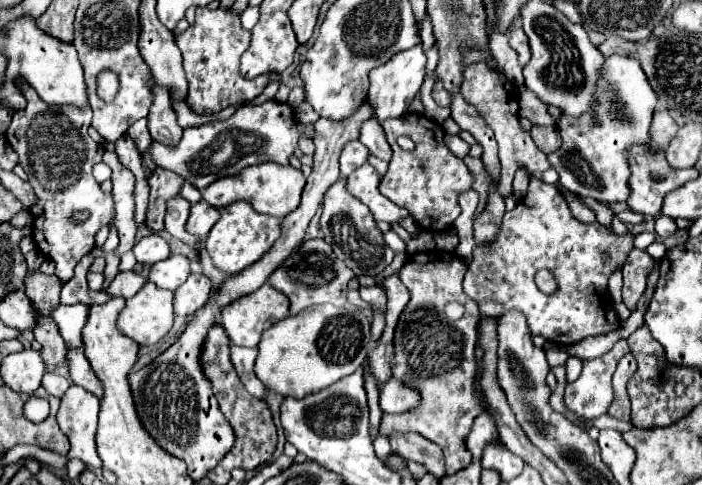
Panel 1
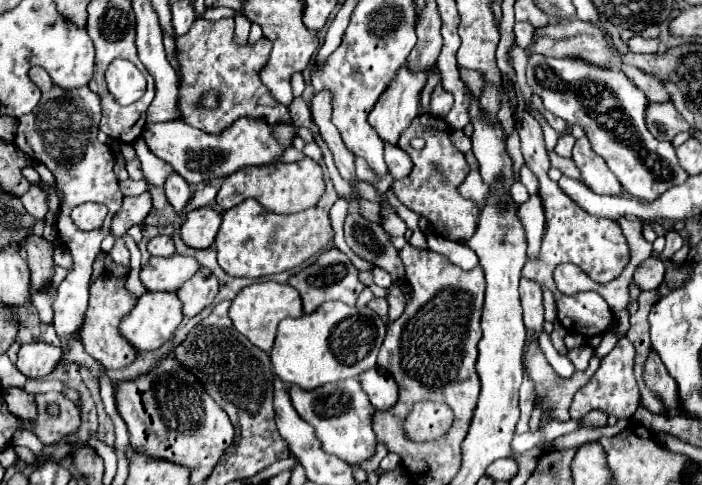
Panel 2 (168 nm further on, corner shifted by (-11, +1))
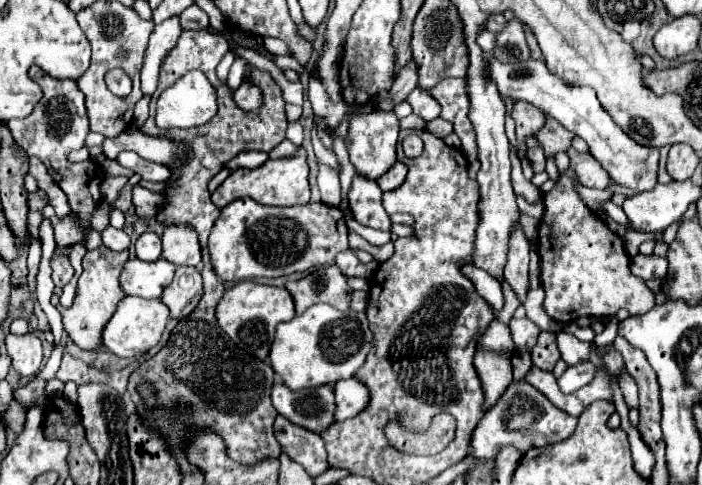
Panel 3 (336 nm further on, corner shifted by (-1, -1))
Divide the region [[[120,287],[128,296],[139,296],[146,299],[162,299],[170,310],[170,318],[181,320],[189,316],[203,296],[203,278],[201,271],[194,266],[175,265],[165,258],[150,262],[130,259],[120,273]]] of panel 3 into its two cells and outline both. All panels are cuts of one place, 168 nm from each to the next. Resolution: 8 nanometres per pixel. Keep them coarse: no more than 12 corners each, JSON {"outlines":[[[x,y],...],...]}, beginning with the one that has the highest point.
{"outlines":[[[130,259],[120,273],[128,296],[161,299],[177,265]],[[177,265],[161,295],[170,318],[189,316],[203,296],[201,271]]]}

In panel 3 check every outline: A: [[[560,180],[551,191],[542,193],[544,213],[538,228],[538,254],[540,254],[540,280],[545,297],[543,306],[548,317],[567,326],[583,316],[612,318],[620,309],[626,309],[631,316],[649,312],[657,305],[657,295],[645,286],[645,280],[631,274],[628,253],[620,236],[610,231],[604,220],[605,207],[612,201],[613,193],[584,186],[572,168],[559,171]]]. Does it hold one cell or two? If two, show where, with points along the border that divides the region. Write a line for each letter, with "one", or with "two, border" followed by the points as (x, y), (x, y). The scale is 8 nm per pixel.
A: two, border (561, 177), (567, 176), (579, 197), (596, 214), (603, 218)

